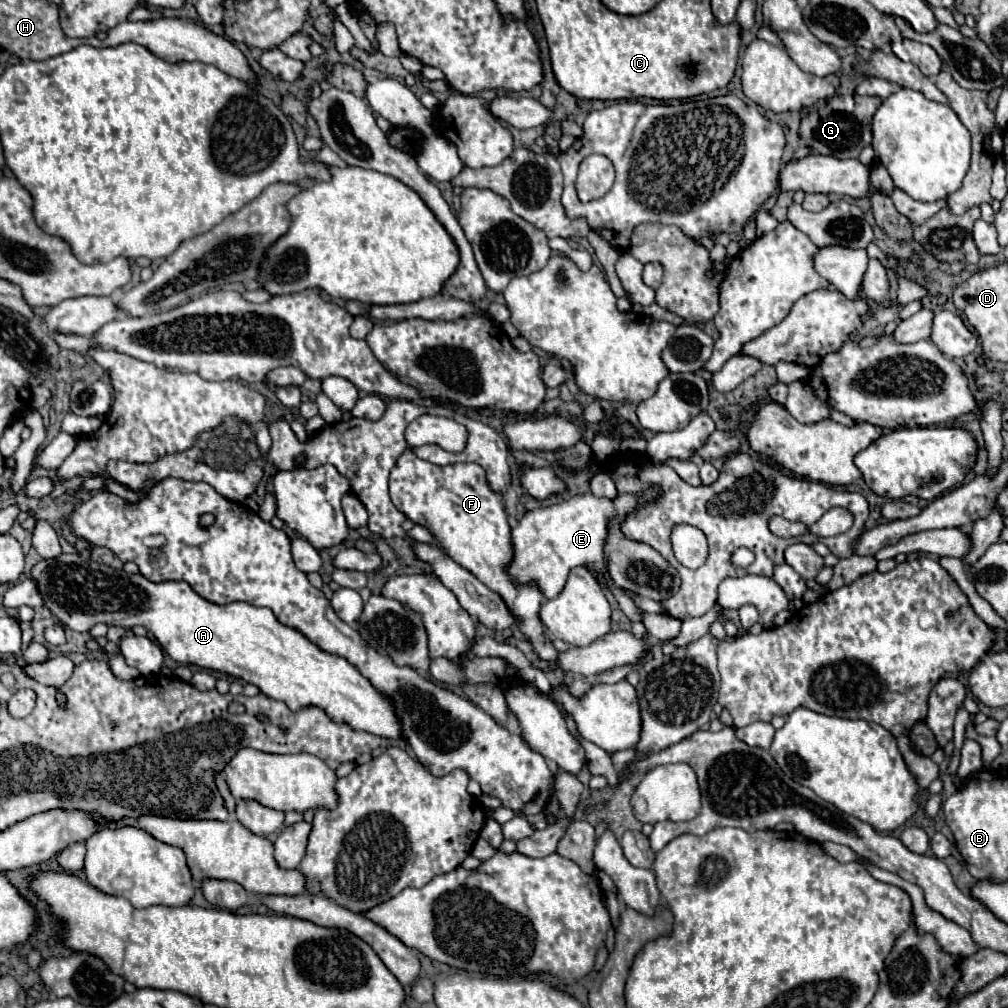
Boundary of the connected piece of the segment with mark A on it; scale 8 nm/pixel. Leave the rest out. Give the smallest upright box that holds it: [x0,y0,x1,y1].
[33,554,403,740]

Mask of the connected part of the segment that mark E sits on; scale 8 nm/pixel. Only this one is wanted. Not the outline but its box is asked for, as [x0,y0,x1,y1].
[509,488,659,598]

